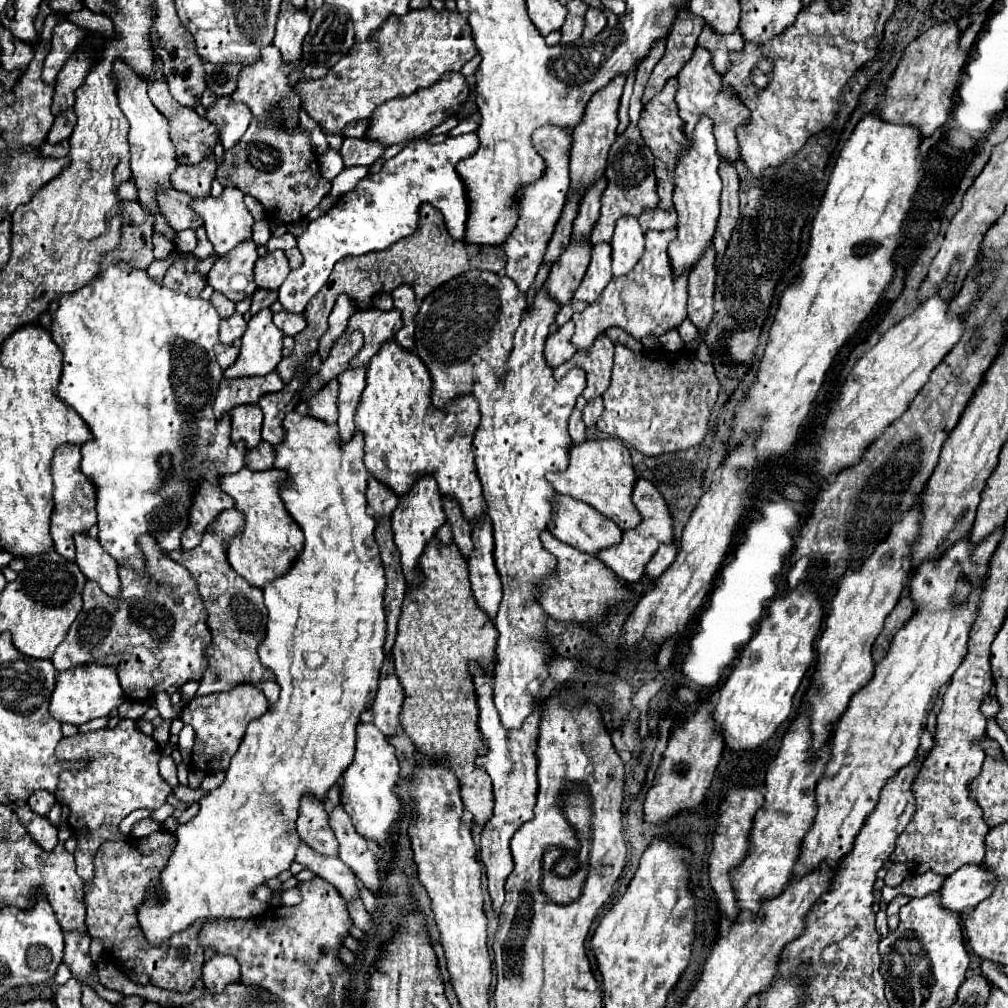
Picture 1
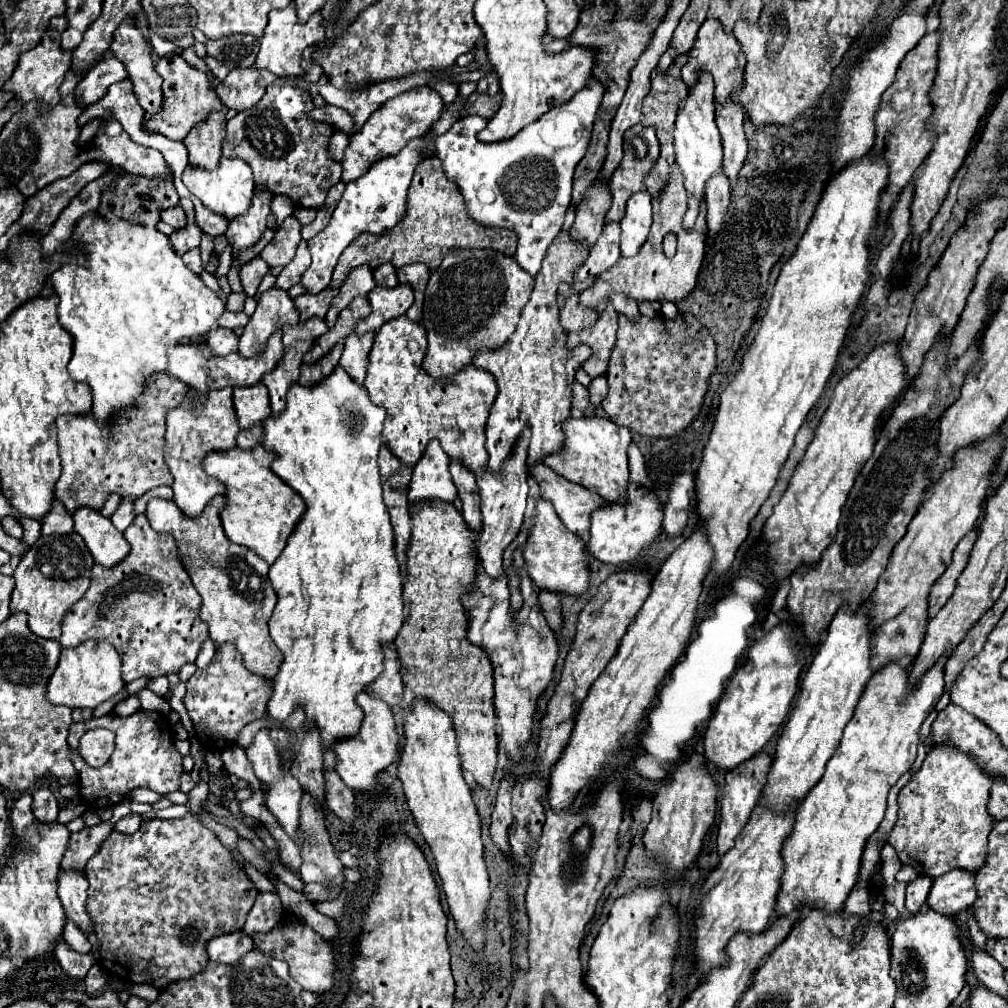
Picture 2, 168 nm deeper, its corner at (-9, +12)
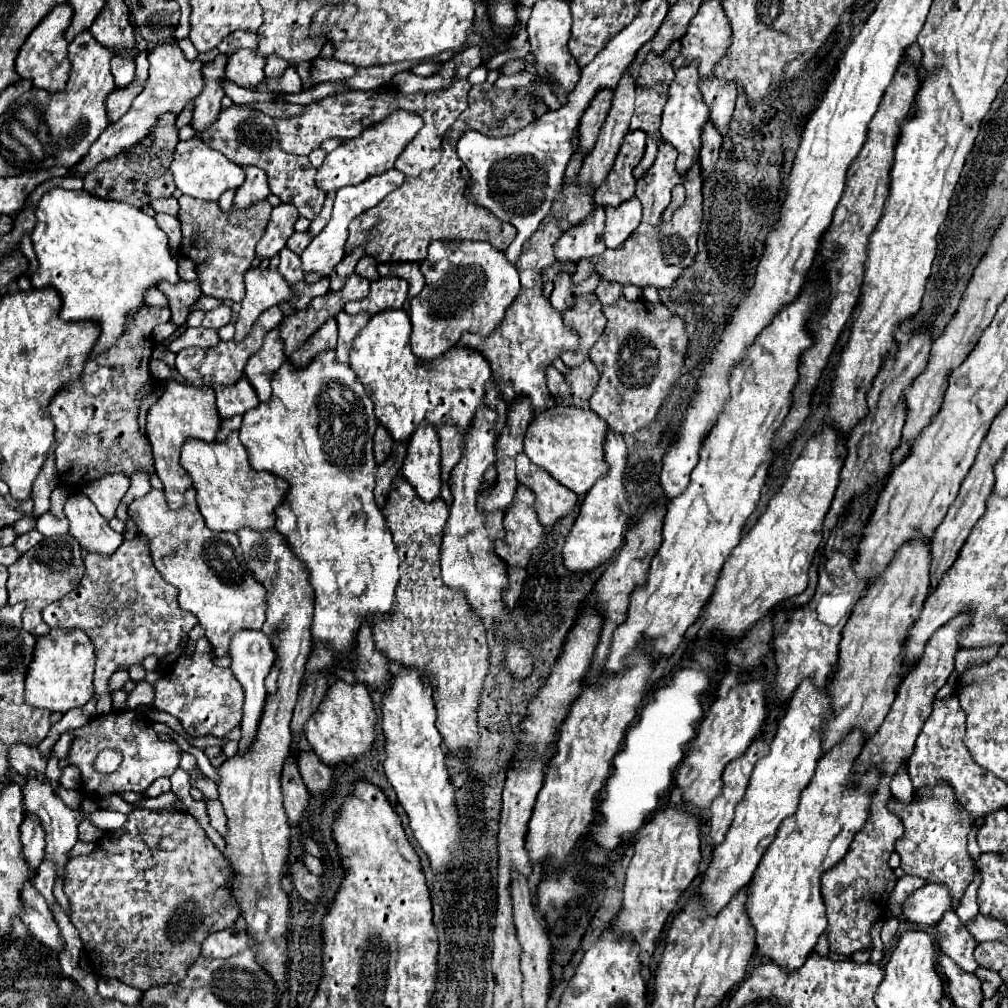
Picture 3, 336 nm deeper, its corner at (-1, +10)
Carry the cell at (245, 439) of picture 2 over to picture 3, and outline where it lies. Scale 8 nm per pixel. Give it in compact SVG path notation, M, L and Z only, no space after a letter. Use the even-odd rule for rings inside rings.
M231 416L231 418L221 420L219 432L217 432L217 440L221 440L221 442L223 442L223 440L229 436L229 432L239 430L239 424L241 424L241 416Z

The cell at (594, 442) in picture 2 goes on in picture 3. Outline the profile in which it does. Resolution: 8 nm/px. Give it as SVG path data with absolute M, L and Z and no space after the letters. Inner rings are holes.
M557 404L535 414L523 440L523 452L535 464L545 468L557 482L583 496L601 476L607 474L607 464L603 460L605 432L607 422L593 410Z

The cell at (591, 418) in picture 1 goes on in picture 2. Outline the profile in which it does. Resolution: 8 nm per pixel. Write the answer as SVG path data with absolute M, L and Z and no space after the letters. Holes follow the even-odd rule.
M599 376L595 380L591 380L589 384L589 394L591 394L591 404L593 406L599 406L603 402L603 398L607 396L607 378L605 376Z

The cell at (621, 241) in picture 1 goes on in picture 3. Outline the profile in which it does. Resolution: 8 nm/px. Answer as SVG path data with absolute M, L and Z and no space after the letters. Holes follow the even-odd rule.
M631 198L617 208L605 208L607 220L605 220L605 232L603 242L607 248L619 248L627 236L639 226L641 220L641 204L637 198Z

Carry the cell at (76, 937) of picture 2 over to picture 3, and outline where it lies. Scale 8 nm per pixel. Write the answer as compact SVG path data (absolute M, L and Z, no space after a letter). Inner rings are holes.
M45 860L39 870L35 880L31 880L35 884L35 888L45 896L45 900L49 904L55 904L55 896L53 896L53 884L55 884L55 862L53 860Z

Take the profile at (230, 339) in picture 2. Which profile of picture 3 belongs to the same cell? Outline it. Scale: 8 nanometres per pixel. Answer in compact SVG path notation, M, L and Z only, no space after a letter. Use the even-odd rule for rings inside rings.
M197 326L197 328L187 328L179 338L175 338L167 348L169 352L177 354L179 350L187 348L187 346L201 346L201 348L207 348L207 346L215 346L219 342L219 336L217 336L217 330L209 330L209 328L203 328L203 326Z

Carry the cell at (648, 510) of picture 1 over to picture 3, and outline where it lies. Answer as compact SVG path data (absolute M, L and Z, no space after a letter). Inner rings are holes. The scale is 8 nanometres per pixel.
M607 430L605 434L605 442L603 442L603 450L605 450L605 462L609 466L609 474L601 480L595 482L595 486L587 492L579 516L563 544L561 556L563 556L563 564L569 572L591 572L593 568L597 568L599 564L603 564L605 560L611 558L611 554L615 554L621 544L623 544L623 532L627 530L627 514L629 514L629 506L627 506L627 492L623 488L623 472L625 472L625 464L627 464L627 446L623 442L623 436L619 436L613 430Z

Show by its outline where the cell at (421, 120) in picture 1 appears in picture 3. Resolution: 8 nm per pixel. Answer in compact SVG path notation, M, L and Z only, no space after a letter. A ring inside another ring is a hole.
M393 112L387 120L383 120L383 124L377 124L375 128L367 128L367 132L359 136L359 140L347 140L337 150L327 154L325 162L321 164L315 176L317 188L329 194L329 192L337 192L339 188L355 186L371 176L391 170L395 160L407 146L407 140L411 140L411 136L415 136L415 132L419 132L421 126L423 122L417 116L411 116L409 112Z

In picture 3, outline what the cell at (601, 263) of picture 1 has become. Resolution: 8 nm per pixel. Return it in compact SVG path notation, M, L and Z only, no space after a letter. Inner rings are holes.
M595 206L591 216L579 222L575 228L569 228L555 244L555 256L563 264L575 264L585 256L599 256L605 250L603 244L603 224L605 210Z

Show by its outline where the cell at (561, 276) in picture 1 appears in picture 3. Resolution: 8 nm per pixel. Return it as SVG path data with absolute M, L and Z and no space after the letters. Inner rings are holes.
M625 68L617 88L613 90L615 96L613 96L613 102L611 102L611 108L609 108L609 114L601 126L601 132L599 132L599 140L595 144L595 148L585 156L585 162L583 162L583 168L577 176L577 180L581 184L591 184L593 188L597 188L605 178L607 178L607 172L611 170L611 164L615 162L615 156L623 144L623 138L625 134L629 132L629 120L633 116L633 108L635 108L635 78L631 74L631 68Z

